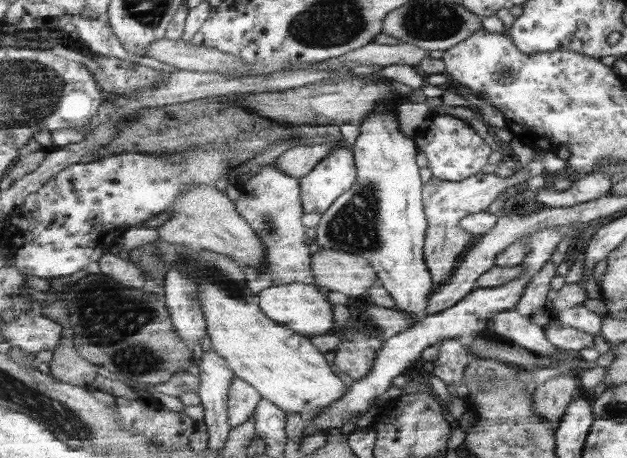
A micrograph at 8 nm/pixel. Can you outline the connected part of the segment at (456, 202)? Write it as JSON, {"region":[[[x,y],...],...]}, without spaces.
{"region":[[[535,150],[533,159],[524,168],[519,168],[514,175],[506,178],[497,177],[493,173],[481,173],[463,181],[443,181],[432,176],[424,184],[424,204],[429,222],[425,236],[424,258],[432,273],[435,287],[441,287],[452,279],[453,272],[458,266],[457,263],[460,263],[466,251],[478,238],[461,226],[462,221],[469,215],[487,212],[487,209],[495,203],[495,199],[504,197],[503,194],[507,187],[516,186],[531,177],[537,177],[537,175],[546,176],[543,155],[547,152],[547,150]]]}

